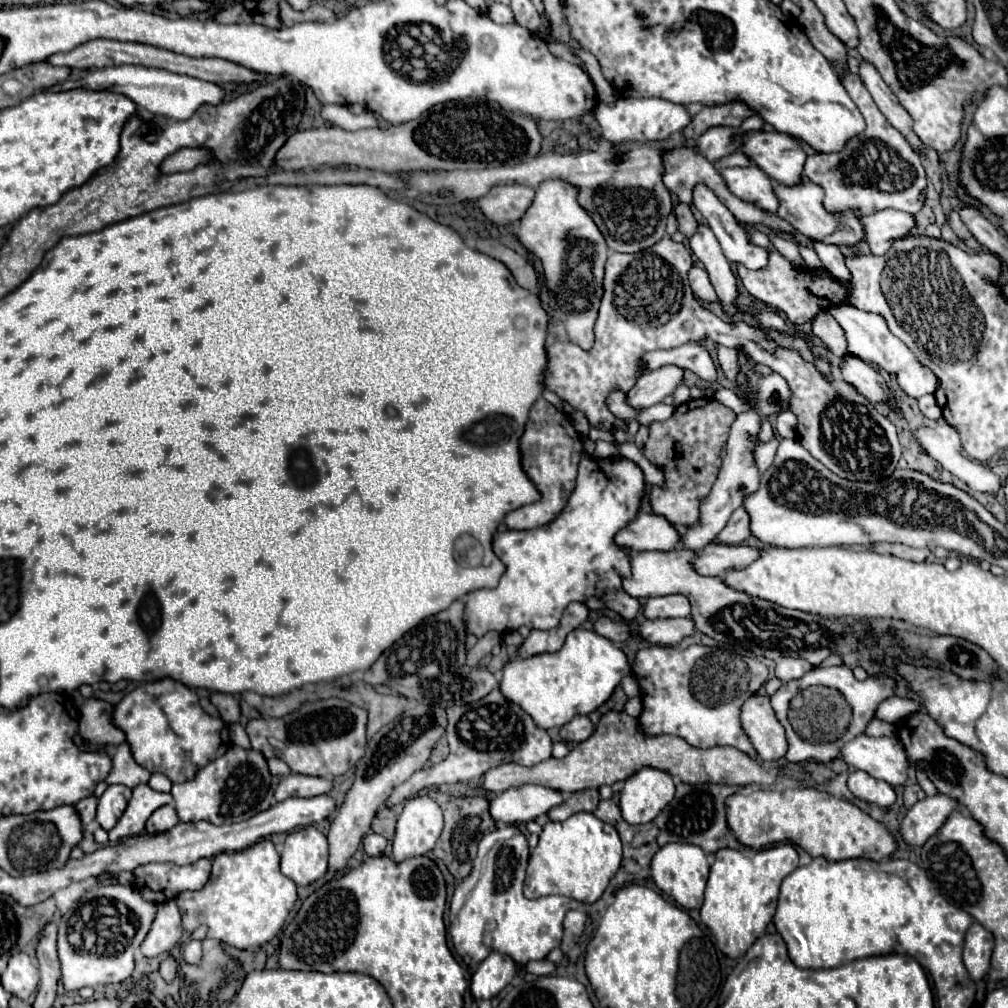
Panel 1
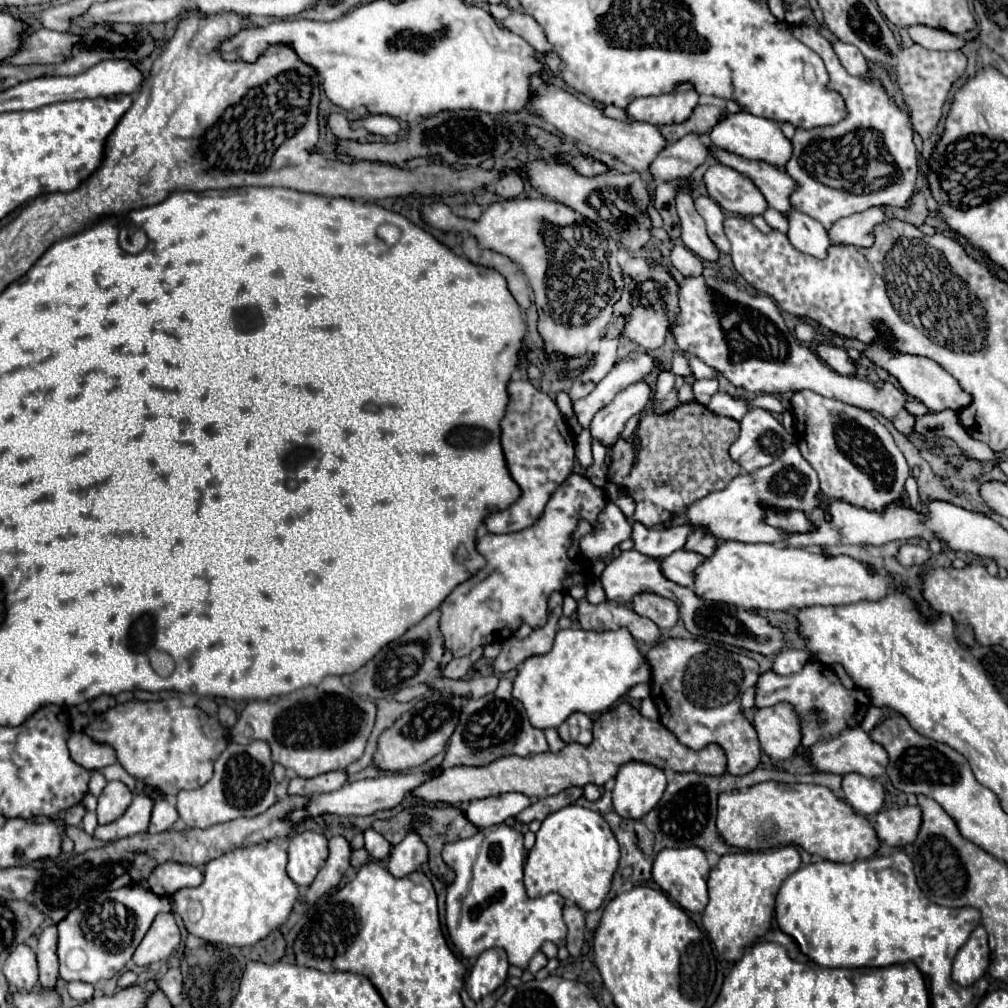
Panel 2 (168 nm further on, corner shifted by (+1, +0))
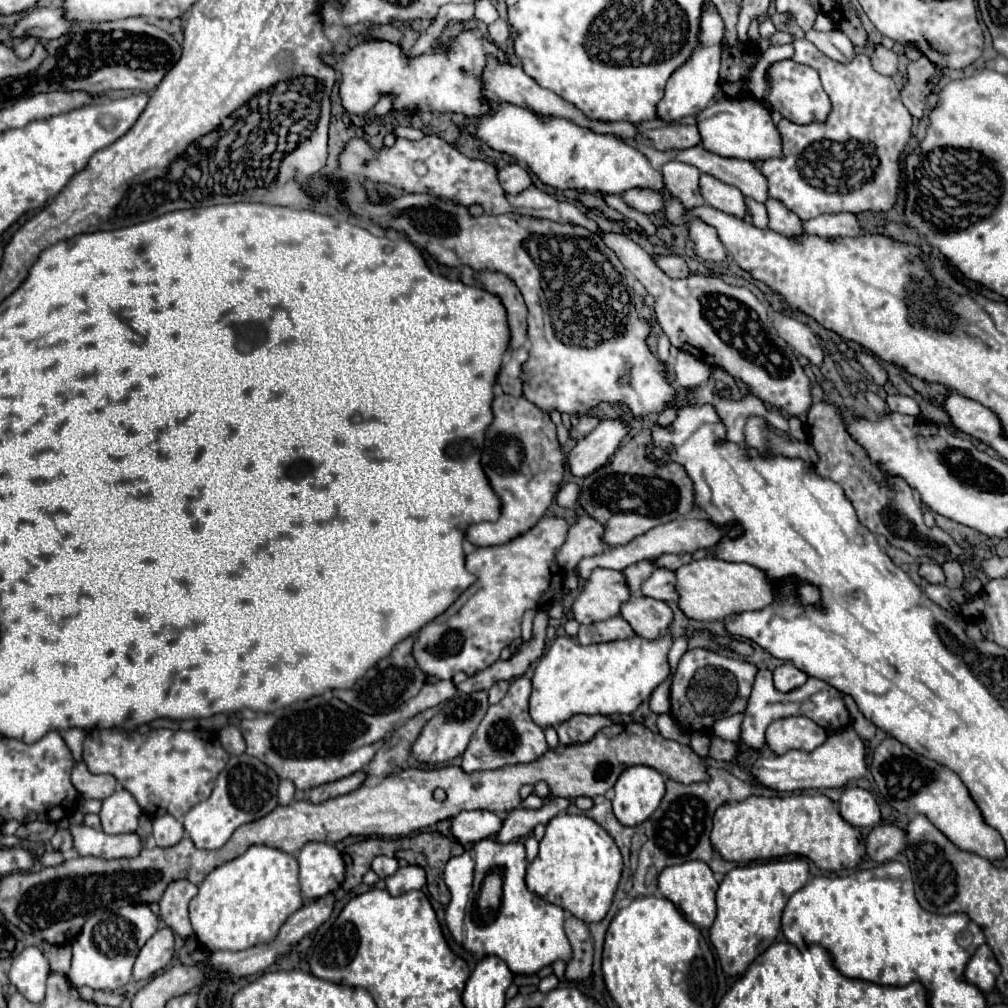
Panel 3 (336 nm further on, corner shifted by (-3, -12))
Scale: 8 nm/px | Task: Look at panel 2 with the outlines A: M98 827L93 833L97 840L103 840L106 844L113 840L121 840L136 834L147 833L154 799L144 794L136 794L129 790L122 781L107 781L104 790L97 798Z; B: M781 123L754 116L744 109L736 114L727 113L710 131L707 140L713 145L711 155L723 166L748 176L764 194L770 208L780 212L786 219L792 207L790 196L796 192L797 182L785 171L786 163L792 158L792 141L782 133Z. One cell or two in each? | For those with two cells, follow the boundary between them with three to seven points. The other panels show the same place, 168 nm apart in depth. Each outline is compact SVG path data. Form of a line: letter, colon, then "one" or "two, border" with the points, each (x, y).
A: two, border (133, 793), (130, 803), (117, 818), (109, 823), (99, 825)
B: two, border (713, 147), (737, 153), (747, 159), (765, 161), (771, 165), (783, 168)

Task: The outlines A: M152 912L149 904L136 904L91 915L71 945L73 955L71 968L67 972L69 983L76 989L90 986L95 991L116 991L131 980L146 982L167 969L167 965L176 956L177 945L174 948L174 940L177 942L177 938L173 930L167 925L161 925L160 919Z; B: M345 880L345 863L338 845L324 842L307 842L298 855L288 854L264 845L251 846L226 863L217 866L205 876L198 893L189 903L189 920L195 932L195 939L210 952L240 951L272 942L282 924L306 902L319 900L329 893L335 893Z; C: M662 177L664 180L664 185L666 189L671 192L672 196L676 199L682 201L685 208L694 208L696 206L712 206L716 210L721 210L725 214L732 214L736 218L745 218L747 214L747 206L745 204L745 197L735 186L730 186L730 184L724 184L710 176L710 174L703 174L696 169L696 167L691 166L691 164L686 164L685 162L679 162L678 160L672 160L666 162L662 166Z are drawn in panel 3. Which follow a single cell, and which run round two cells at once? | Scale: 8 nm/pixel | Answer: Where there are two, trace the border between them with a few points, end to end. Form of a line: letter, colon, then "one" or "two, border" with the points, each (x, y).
A: two, border (161, 925), (140, 947), (132, 967), (132, 979)
B: two, border (297, 855), (300, 891), (306, 901)
C: two, border (701, 173), (698, 178), (698, 188), (705, 204)

